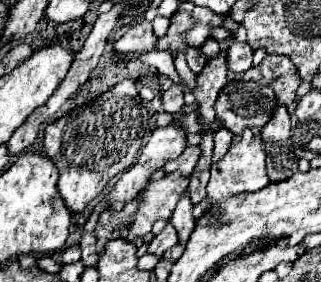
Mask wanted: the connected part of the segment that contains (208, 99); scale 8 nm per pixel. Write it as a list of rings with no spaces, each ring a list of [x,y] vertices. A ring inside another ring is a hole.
[[[221,41],[221,53],[219,57],[211,59],[205,69],[197,75],[197,87],[193,89],[193,95],[199,103],[199,113],[201,113],[201,121],[203,125],[211,125],[215,121],[215,99],[219,97],[219,91],[225,87],[227,83],[227,65],[225,65],[225,45],[231,43],[229,41]]]

